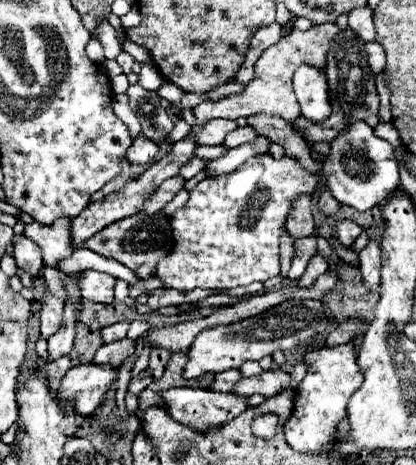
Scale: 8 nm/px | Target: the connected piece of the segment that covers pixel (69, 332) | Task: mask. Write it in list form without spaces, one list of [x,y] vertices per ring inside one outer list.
[[[65,302],[61,332],[53,334],[53,336],[47,340],[47,344],[49,344],[49,348],[47,348],[47,352],[49,352],[47,362],[55,362],[55,360],[59,360],[61,356],[71,354],[71,350],[73,350],[73,338],[75,338],[75,320],[77,320],[75,316],[77,316],[77,312],[79,312],[79,310],[75,308],[75,304]]]

